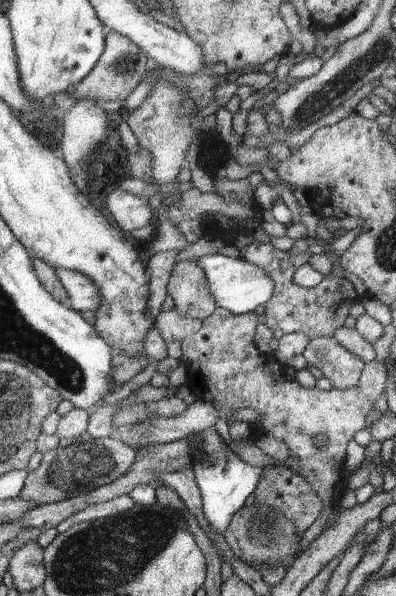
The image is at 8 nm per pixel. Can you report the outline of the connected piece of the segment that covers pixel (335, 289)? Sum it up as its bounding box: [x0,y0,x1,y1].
[240,242,360,340]

